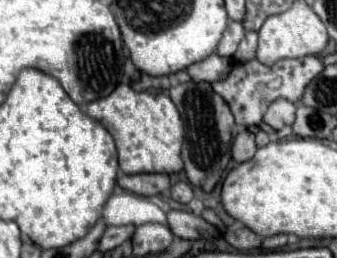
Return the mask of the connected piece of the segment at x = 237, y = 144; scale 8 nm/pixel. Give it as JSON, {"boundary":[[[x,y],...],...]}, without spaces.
{"boundary":[[[240,131],[232,143],[232,159],[236,163],[244,163],[248,159],[252,159],[252,155],[256,153],[256,143],[254,143],[254,135],[248,131]]]}

